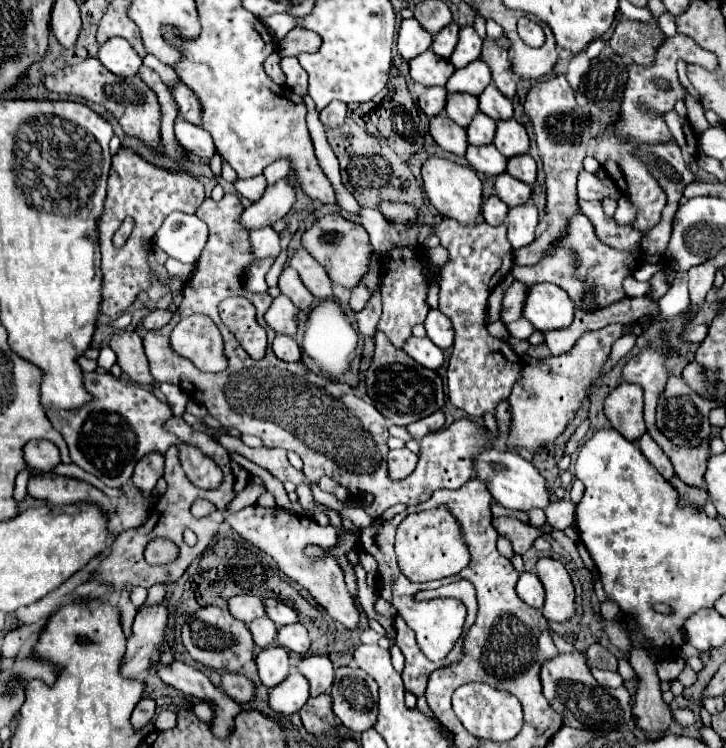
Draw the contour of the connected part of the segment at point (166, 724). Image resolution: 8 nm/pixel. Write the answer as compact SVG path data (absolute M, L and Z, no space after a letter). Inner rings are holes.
M164 710L160 712L156 718L154 718L154 728L156 730L170 730L176 726L176 712L170 712L170 710Z

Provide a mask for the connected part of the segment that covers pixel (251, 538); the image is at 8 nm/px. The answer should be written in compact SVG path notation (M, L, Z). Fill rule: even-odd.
M248 506L248 508L228 516L226 520L246 542L250 542L250 544L258 546L262 552L270 554L276 560L278 568L288 578L292 578L302 588L306 588L336 622L344 624L346 628L356 628L360 614L358 614L352 594L346 590L344 574L342 574L342 568L338 566L338 562L332 556L326 556L320 562L310 562L304 556L306 544L318 544L322 548L330 548L332 544L336 544L336 530L332 526L320 526L316 520L312 520L304 514L294 514L294 512L282 510L282 508L262 508L262 506Z

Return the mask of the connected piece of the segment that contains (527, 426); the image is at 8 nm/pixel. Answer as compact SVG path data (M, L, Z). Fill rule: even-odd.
M610 324L600 330L584 332L568 354L552 356L546 360L534 360L530 356L524 356L526 372L522 372L522 380L518 380L508 398L514 420L508 438L510 450L516 450L516 446L520 446L534 454L534 450L538 450L542 444L554 442L564 432L566 424L574 418L582 400L600 378L600 368L608 360L612 342L618 340L622 334L624 326Z

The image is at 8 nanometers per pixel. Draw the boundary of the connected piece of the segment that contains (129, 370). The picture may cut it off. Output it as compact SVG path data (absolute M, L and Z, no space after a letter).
M120 330L112 334L110 348L116 352L116 364L122 368L122 372L136 384L150 386L154 384L154 378L148 370L148 360L142 348L142 338L134 330Z

